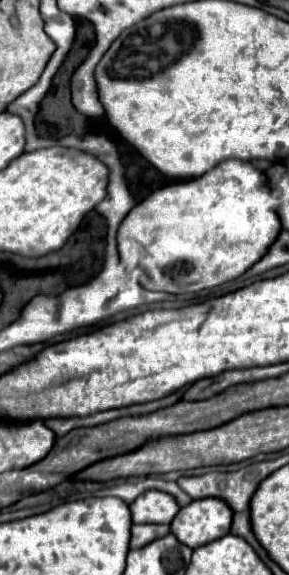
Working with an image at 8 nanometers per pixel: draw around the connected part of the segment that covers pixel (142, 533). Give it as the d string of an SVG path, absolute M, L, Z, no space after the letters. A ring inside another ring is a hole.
M133 525L131 527L131 549L139 549L169 533L169 525Z

